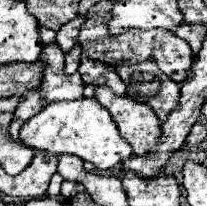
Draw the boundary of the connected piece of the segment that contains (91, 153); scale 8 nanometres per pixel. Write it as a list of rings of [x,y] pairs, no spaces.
[[[95,98],[49,104],[23,124],[19,136],[21,142],[29,148],[45,150],[51,154],[75,154],[85,162],[95,164],[99,170],[115,168],[133,156],[131,146],[121,138],[111,114]]]

